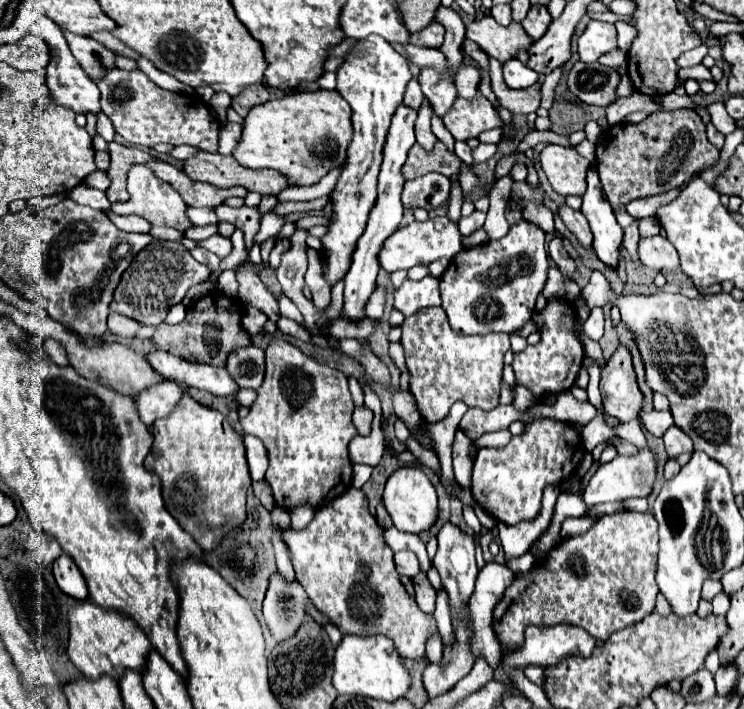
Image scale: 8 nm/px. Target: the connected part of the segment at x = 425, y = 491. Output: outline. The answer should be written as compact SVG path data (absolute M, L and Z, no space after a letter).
M402 467L390 475L384 489L384 505L398 531L422 533L422 531L428 531L438 519L436 489L430 483L430 479L424 475L424 471L418 467Z

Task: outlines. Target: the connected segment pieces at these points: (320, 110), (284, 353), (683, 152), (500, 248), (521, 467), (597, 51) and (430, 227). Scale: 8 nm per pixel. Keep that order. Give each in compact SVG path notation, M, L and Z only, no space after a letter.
M300 91L250 109L242 123L242 135L234 149L234 159L248 169L276 169L286 177L288 185L306 187L318 183L330 169L340 167L346 159L346 147L352 141L350 105L336 91Z
M272 339L266 347L266 377L256 393L256 401L240 425L244 433L258 437L268 451L270 467L266 471L266 481L272 487L276 505L282 509L292 509L300 503L320 507L350 489L352 463L348 457L348 443L356 435L356 429L352 425L354 403L344 373L306 357L284 339Z
M692 109L658 111L648 115L642 123L618 123L604 131L596 143L596 163L602 187L612 207L626 205L640 197L670 191L668 183L678 171L678 157L682 157L682 185L686 185L694 173L712 167L720 151L708 141L706 127L700 115Z
M518 221L510 227L510 233L498 241L488 241L476 245L472 249L462 249L448 265L448 269L440 277L440 297L442 309L450 319L450 327L460 335L474 335L474 333L514 333L524 327L524 323L532 317L536 299L544 289L548 277L548 253L544 245L544 231L528 221Z
M540 419L526 425L526 431L506 447L478 449L472 475L472 495L476 503L506 525L532 521L542 509L542 491L550 483L564 483L576 473L584 455L584 445L576 429L552 419Z
M590 21L578 37L578 57L584 63L594 63L600 55L616 49L616 27L602 21Z
M436 217L436 219L428 219L428 221L414 221L408 227L400 227L396 229L396 233L392 233L392 237L388 237L388 241L384 241L382 249L380 249L380 269L384 269L386 273L394 273L400 269L410 269L414 265L430 265L438 259L452 259L458 251L460 251L460 231L458 225L452 223L448 217Z

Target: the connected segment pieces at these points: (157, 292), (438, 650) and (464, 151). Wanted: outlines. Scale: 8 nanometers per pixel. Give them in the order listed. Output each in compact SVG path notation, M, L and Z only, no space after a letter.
M156 239L148 247L144 247L124 271L114 291L110 311L116 311L124 317L132 317L142 325L158 325L166 319L166 309L180 303L184 299L184 293L192 285L208 279L210 273L212 271L206 265L198 263L180 241Z
M432 633L426 641L426 655L432 663L438 663L442 657L442 639L438 633Z
M458 141L456 145L454 145L454 151L456 151L456 155L462 159L462 163L466 163L466 165L474 165L474 157L472 157L472 149L464 143L464 141Z

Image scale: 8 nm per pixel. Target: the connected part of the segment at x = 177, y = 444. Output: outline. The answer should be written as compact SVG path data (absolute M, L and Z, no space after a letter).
M184 395L176 409L162 419L156 419L152 425L154 445L144 461L144 467L150 473L156 473L162 481L162 497L168 513L180 523L184 531L188 531L194 541L204 549L212 551L224 539L232 527L240 527L246 517L246 489L252 485L244 443L242 437L230 427L228 419L214 409L208 409L188 395Z

